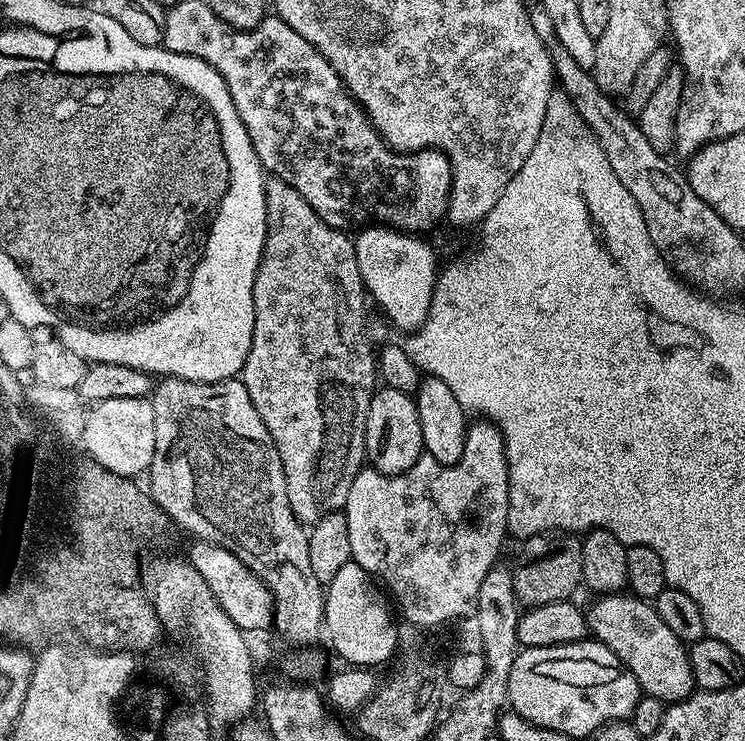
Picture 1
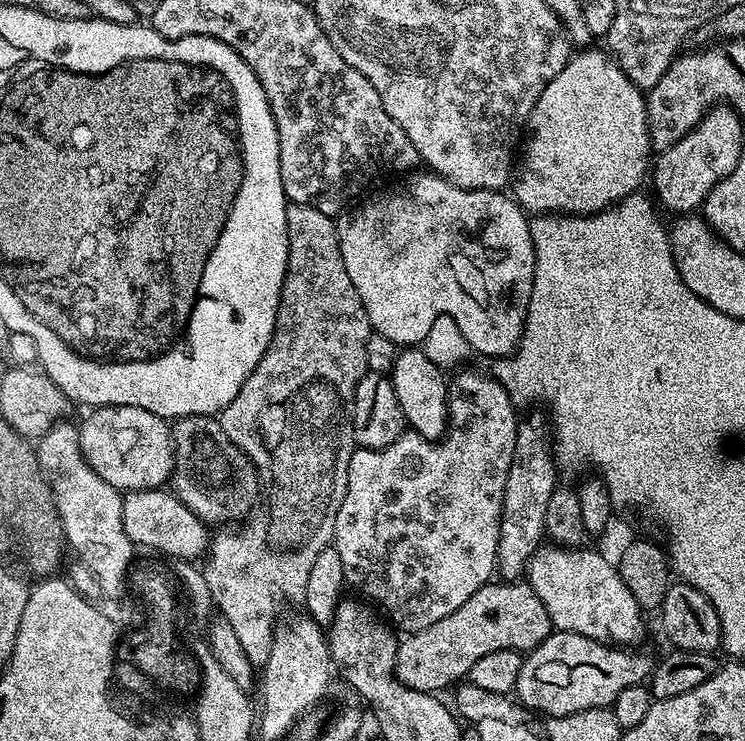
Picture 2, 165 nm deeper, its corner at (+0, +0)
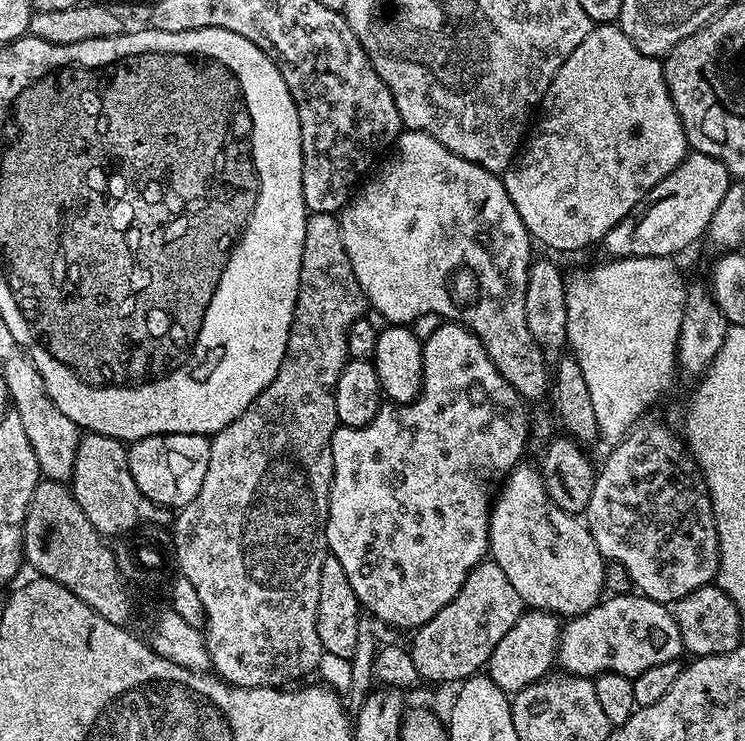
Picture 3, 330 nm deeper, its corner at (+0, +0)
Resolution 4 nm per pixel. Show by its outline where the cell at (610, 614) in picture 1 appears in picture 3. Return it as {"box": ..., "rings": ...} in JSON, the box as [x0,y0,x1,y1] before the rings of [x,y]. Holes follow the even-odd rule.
{"box":[488,462,605,618],"rings":[[[528,462],[521,463],[512,469],[503,481],[498,495],[495,497],[492,513],[488,515],[488,551],[490,559],[502,566],[502,574],[514,590],[518,590],[518,598],[532,610],[554,612],[561,618],[571,618],[586,614],[594,605],[600,603],[605,595],[604,590],[604,555],[598,550],[594,538],[590,534],[587,523],[579,515],[554,506],[548,499],[546,486],[539,471]]]}

